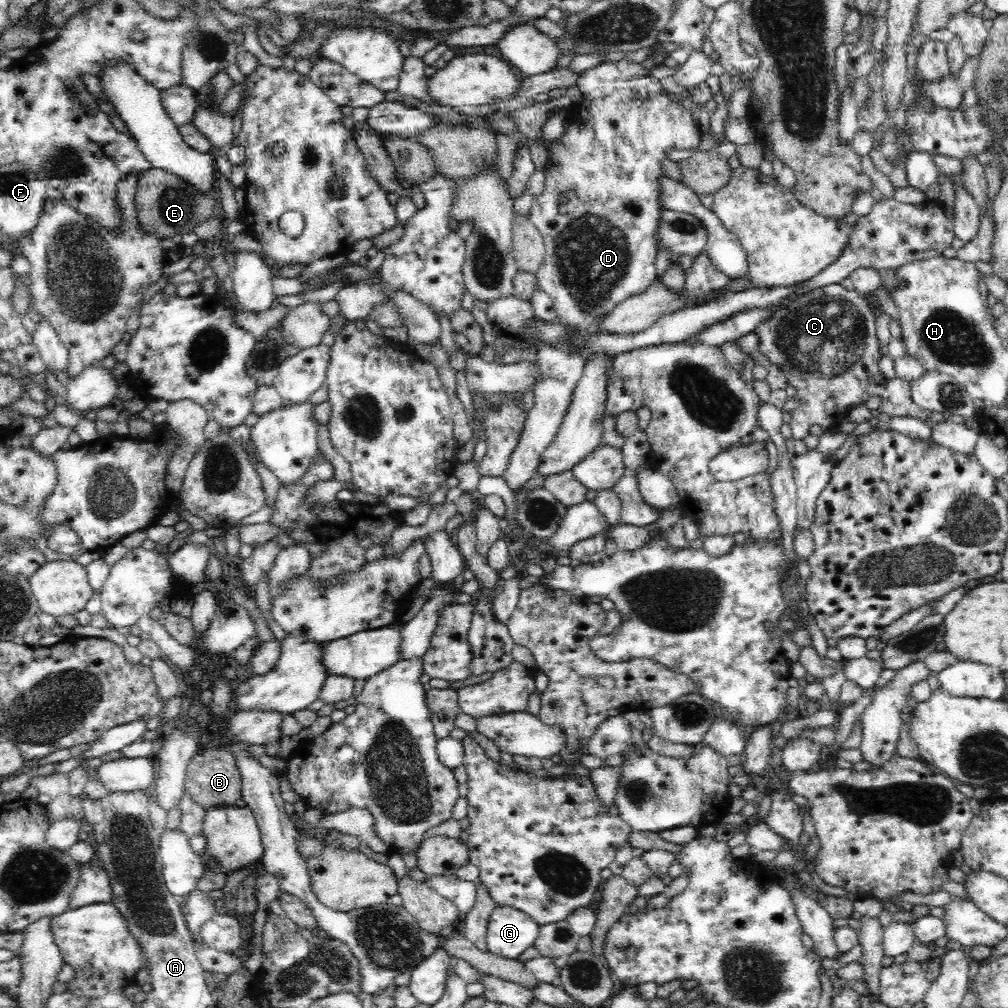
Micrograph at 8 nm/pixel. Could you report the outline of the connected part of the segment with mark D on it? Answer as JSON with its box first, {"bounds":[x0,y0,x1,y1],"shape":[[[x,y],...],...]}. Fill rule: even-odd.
{"bounds":[530,57,702,335],"shape":[[[623,57],[617,62],[602,62],[598,66],[583,72],[577,79],[577,87],[584,95],[588,96],[591,102],[590,116],[581,121],[581,126],[572,123],[568,130],[556,141],[552,141],[547,147],[549,161],[544,173],[546,173],[546,184],[544,190],[534,196],[532,208],[530,208],[530,220],[536,225],[538,231],[543,236],[545,244],[545,256],[540,269],[535,275],[539,281],[539,286],[544,293],[548,294],[550,301],[554,303],[556,309],[556,322],[562,323],[564,327],[572,330],[586,330],[590,335],[602,335],[601,321],[608,317],[617,305],[624,300],[644,293],[654,282],[657,282],[656,274],[656,254],[658,254],[658,230],[660,230],[660,216],[664,212],[662,207],[662,193],[660,193],[660,176],[662,176],[662,162],[666,160],[666,152],[670,148],[676,149],[696,149],[700,144],[702,134],[698,127],[698,122],[694,120],[692,112],[686,109],[678,99],[675,99],[664,88],[658,78],[652,76],[650,69],[647,70],[641,63],[632,63]]]}

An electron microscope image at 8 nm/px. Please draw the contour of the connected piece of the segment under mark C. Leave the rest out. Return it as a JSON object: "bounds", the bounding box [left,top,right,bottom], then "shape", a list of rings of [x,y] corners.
{"bounds":[753,284,946,440],"shape":[[[832,284],[803,294],[786,306],[782,306],[764,324],[760,324],[753,334],[760,337],[758,351],[779,366],[786,374],[787,384],[797,390],[796,408],[791,411],[792,438],[803,440],[810,434],[810,427],[818,425],[824,430],[834,430],[843,424],[846,414],[852,408],[863,405],[872,396],[880,396],[881,404],[877,413],[892,417],[909,417],[926,422],[928,425],[946,421],[946,414],[933,414],[919,408],[911,397],[910,382],[895,377],[887,379],[878,363],[881,361],[880,344],[876,335],[876,316],[868,300],[855,290],[846,290],[840,284]]]}

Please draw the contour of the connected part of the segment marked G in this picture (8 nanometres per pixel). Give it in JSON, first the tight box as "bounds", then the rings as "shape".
{"bounds":[486,906,540,959],"shape":[[[498,906],[490,913],[486,944],[492,954],[517,959],[527,948],[534,946],[540,925],[522,910]]]}

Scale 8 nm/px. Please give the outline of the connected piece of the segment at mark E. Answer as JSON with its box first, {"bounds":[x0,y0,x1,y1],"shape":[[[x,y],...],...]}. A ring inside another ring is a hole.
{"bounds":[136,167,216,238],"shape":[[[151,167],[139,176],[136,190],[136,217],[144,231],[156,233],[158,237],[172,238],[176,234],[192,232],[196,226],[216,216],[216,192],[200,193],[196,187],[162,168]]]}

